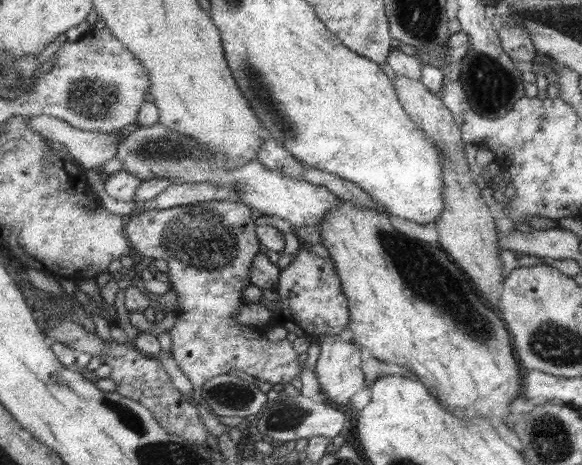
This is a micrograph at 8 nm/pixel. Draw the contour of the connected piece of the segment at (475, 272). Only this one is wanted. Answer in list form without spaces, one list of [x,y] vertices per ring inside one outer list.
[[[393,77],[398,102],[402,103],[403,111],[410,116],[427,137],[440,151],[442,160],[442,191],[445,206],[442,214],[436,219],[438,245],[446,251],[455,263],[459,264],[471,283],[475,284],[479,293],[496,309],[500,307],[500,291],[504,278],[501,277],[501,260],[499,260],[498,232],[493,218],[489,216],[489,208],[479,194],[480,189],[473,182],[465,156],[464,143],[459,127],[445,104],[426,88],[419,79]]]

